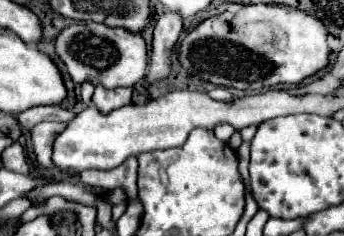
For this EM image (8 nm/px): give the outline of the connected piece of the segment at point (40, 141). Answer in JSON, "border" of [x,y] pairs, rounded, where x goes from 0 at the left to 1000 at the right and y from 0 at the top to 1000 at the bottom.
{"border":[[[110,521],[87,547],[93,564],[93,623],[105,648],[105,674],[128,708],[151,708],[151,597],[157,581],[192,538],[192,521]]]}

